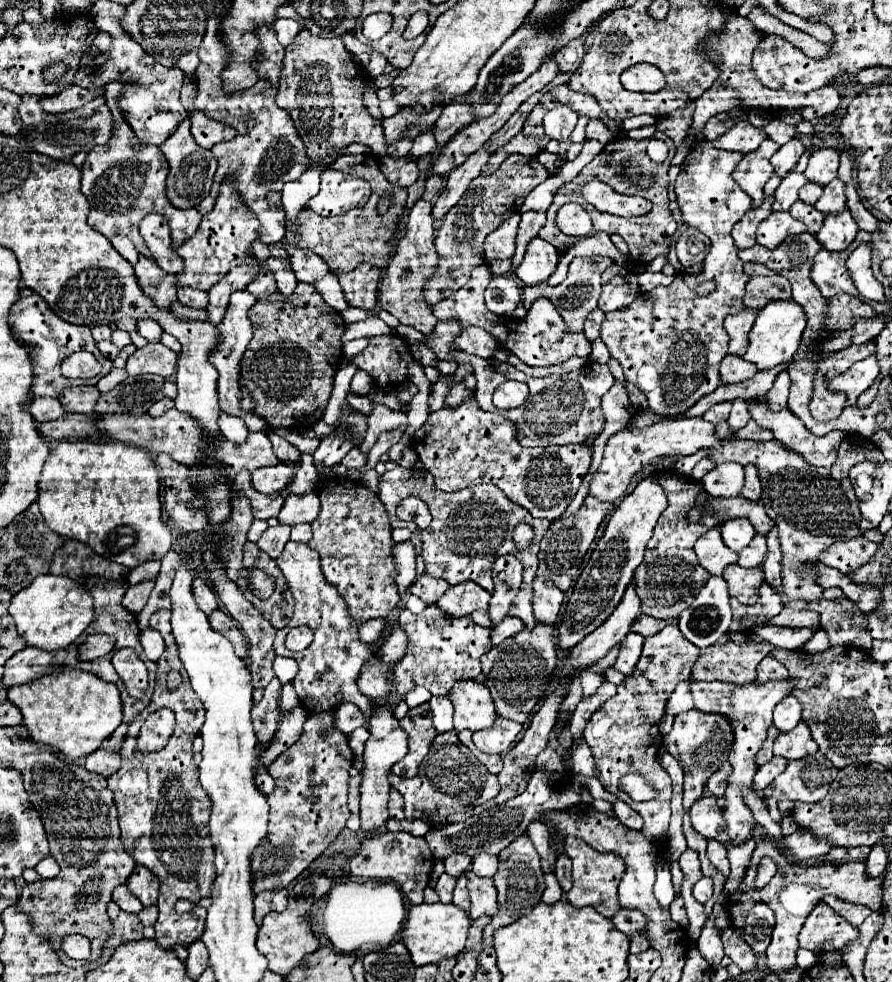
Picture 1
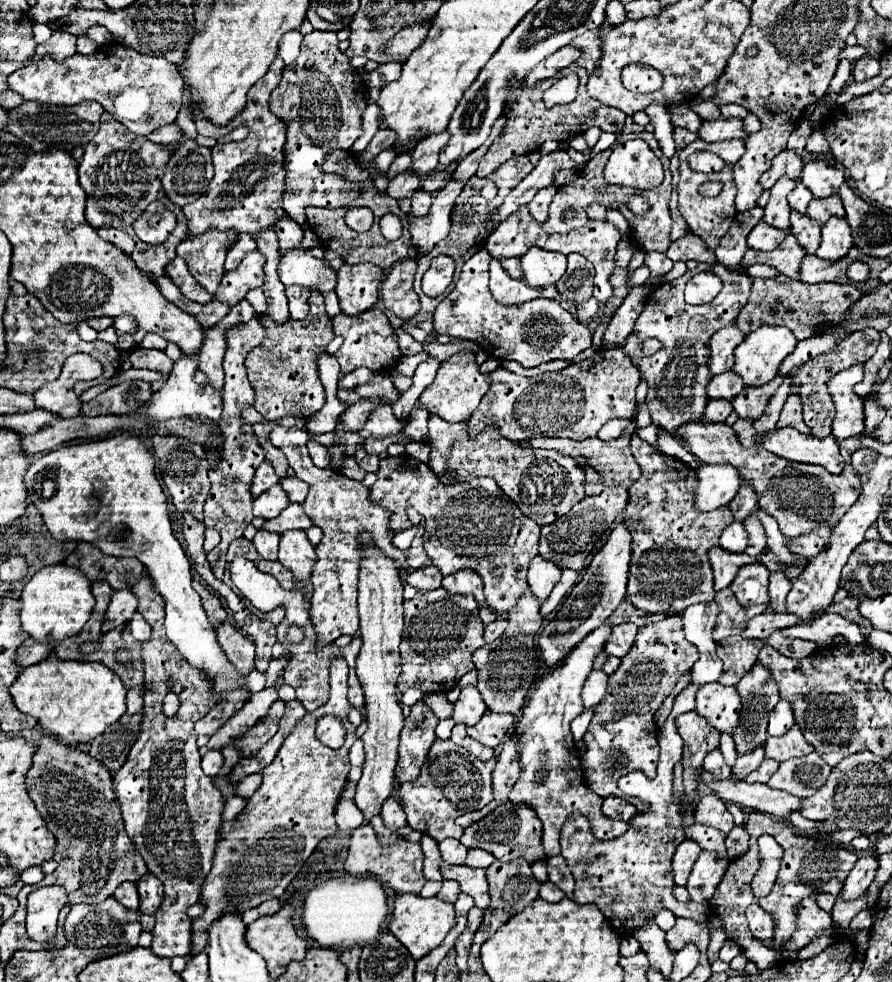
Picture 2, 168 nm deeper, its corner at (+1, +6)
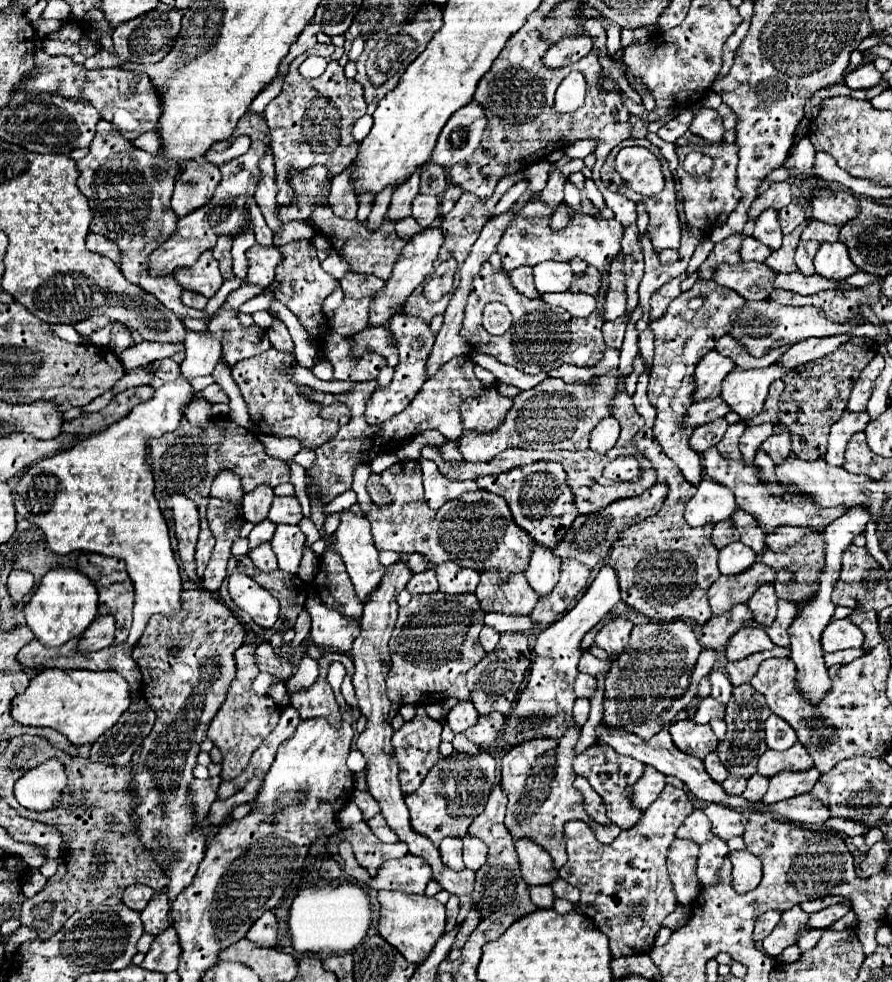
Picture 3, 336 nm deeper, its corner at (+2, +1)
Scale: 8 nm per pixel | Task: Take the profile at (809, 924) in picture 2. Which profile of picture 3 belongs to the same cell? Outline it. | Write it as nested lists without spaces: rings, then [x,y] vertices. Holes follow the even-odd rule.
[[[794,906],[790,910],[782,912],[778,926],[764,940],[764,952],[768,956],[776,958],[784,948],[796,944],[798,938],[808,932],[808,918],[810,918],[810,914],[806,914],[800,906]]]

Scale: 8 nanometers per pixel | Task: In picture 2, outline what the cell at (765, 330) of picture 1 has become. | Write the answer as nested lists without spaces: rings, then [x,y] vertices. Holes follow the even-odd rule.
[[[763,325],[763,327],[759,327],[759,331],[747,335],[745,341],[735,349],[733,371],[743,379],[745,387],[761,387],[765,383],[769,383],[779,373],[779,365],[783,363],[783,359],[787,355],[793,353],[795,345],[797,345],[797,341],[787,327]]]

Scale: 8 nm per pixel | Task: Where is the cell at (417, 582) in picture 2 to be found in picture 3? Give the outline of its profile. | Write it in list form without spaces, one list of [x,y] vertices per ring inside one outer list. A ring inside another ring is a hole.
[[[432,568],[418,572],[410,578],[410,584],[406,584],[406,590],[410,594],[430,594],[434,590],[438,590],[438,580],[436,580],[436,572]]]

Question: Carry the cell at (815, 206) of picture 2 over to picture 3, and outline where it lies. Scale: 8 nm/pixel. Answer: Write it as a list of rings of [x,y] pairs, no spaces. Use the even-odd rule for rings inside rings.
[[[816,218],[808,220],[808,226],[802,232],[802,238],[806,240],[816,240],[816,242],[834,242],[838,240],[840,228],[836,224],[822,224]]]

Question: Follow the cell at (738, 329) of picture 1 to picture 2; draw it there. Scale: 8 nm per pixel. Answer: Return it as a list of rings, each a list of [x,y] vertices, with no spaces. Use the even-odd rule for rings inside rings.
[[[735,323],[723,327],[711,337],[709,343],[709,371],[711,375],[719,375],[733,367],[733,351],[743,341],[743,333]]]

